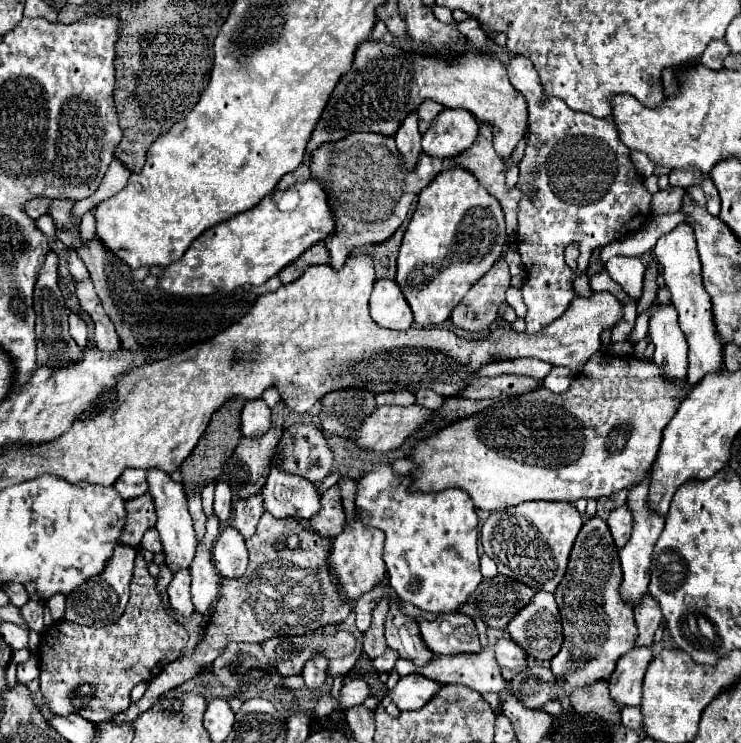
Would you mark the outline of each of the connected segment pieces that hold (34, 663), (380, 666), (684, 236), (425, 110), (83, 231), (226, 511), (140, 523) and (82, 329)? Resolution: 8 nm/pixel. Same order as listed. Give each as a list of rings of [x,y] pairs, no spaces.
[[[32,653],[26,663],[20,663],[20,665],[18,665],[16,677],[18,677],[20,683],[30,683],[32,679],[38,677],[38,673],[40,673],[40,669],[38,669],[38,655]]]
[[[388,647],[388,651],[384,653],[384,655],[380,655],[380,657],[376,657],[374,661],[372,661],[372,669],[374,669],[374,673],[388,673],[388,671],[392,671],[392,667],[394,667],[394,663],[398,661],[398,655]]]
[[[680,223],[668,235],[662,235],[654,247],[654,255],[664,267],[664,281],[672,291],[672,303],[678,311],[680,329],[688,343],[686,385],[694,387],[700,379],[704,379],[704,375],[722,371],[722,349],[724,347],[722,347],[722,341],[714,325],[710,295],[706,293],[704,283],[702,283],[702,265],[700,265],[698,251],[696,251],[694,231],[688,227],[688,223]]]
[[[424,101],[420,107],[418,107],[418,121],[420,121],[420,133],[426,133],[432,119],[442,111],[444,107],[436,101]]]
[[[92,209],[82,217],[82,223],[80,223],[80,235],[85,244],[89,244],[94,239],[94,231],[96,231],[96,223],[94,223],[94,209]]]
[[[218,481],[216,483],[216,495],[214,495],[214,513],[216,517],[226,523],[230,519],[230,513],[232,513],[232,489],[226,481]]]
[[[142,495],[132,501],[126,501],[126,511],[128,511],[128,523],[122,531],[122,543],[132,549],[138,549],[146,529],[154,527],[156,523],[154,499],[150,495]]]
[[[70,313],[68,321],[70,321],[70,335],[72,335],[72,339],[74,339],[80,347],[84,347],[84,345],[88,343],[88,341],[86,341],[86,323],[84,323],[76,313]]]

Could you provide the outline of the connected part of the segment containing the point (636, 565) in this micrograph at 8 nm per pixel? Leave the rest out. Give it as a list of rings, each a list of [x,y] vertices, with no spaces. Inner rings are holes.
[[[646,475],[638,485],[634,485],[630,489],[628,495],[628,505],[632,507],[634,513],[634,531],[630,541],[620,549],[620,561],[622,561],[622,583],[620,583],[620,597],[624,599],[624,603],[628,603],[630,607],[636,607],[642,603],[642,599],[648,595],[648,581],[650,581],[650,553],[654,549],[654,543],[658,541],[662,527],[664,527],[664,519],[654,515],[648,507],[646,507],[646,497],[648,497],[648,477]]]

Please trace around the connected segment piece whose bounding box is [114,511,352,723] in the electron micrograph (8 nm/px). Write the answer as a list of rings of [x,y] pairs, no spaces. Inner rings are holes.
[[[264,511],[256,533],[246,541],[246,547],[248,547],[248,569],[238,579],[222,579],[220,583],[222,595],[212,609],[210,621],[202,633],[202,641],[198,643],[194,653],[178,657],[176,661],[168,663],[162,669],[162,673],[150,681],[140,701],[130,705],[124,713],[114,715],[116,723],[134,721],[142,711],[152,707],[152,703],[156,703],[156,699],[164,691],[174,689],[188,679],[194,679],[200,667],[208,667],[226,649],[230,641],[262,643],[266,639],[282,635],[308,635],[326,625],[342,623],[350,615],[352,607],[350,603],[344,603],[344,599],[340,599],[340,593],[332,583],[332,573],[328,571],[330,541],[320,539],[316,533],[306,529],[304,523],[300,523],[298,519],[292,517],[276,519],[268,515],[268,511]],[[292,533],[300,537],[298,549],[292,551],[286,547],[284,551],[276,551],[272,547],[276,539],[288,537]]]

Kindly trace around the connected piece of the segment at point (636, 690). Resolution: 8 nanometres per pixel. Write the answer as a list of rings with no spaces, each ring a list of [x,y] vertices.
[[[636,647],[628,651],[616,665],[616,671],[608,679],[610,697],[616,705],[638,705],[642,695],[642,679],[648,663],[652,661],[652,649]]]

